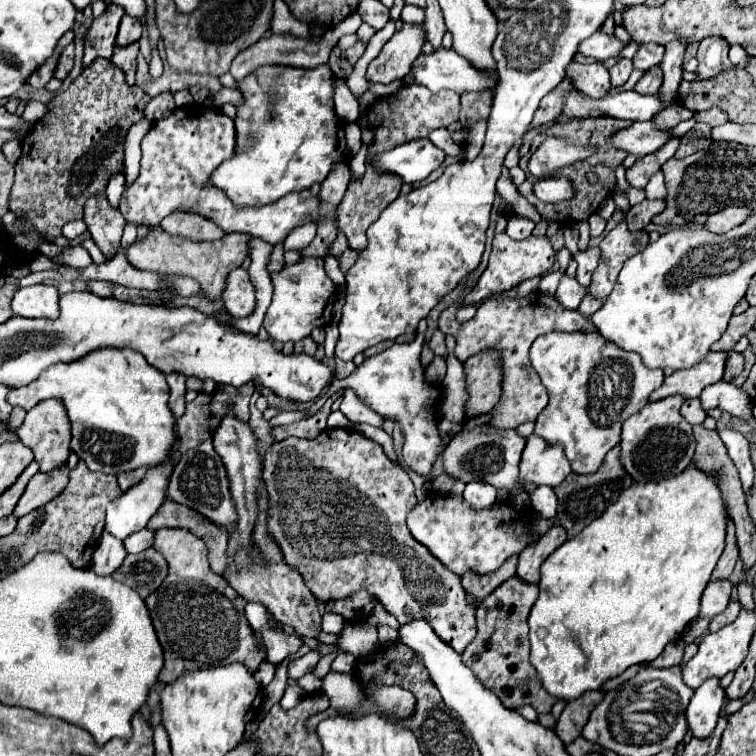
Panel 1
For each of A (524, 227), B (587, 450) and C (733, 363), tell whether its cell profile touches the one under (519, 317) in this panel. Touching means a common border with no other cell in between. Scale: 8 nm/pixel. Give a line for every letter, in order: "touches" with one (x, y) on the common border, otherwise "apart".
A: apart
B: touches (535, 369)
C: apart

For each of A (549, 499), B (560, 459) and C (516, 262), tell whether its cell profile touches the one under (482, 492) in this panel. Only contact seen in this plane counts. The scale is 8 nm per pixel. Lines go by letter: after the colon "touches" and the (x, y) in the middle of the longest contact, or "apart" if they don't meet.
A: apart
B: apart
C: apart

